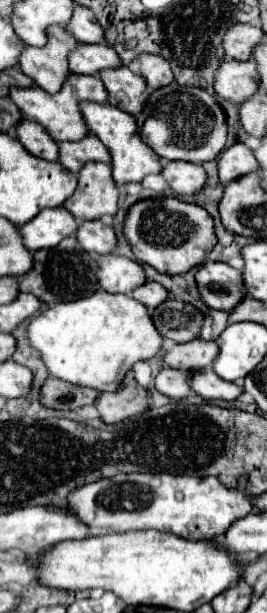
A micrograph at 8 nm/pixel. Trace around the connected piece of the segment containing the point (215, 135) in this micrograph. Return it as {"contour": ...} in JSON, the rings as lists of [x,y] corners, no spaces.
{"contour":[[[175,82],[163,86],[163,88],[157,88],[155,92],[149,94],[145,108],[137,116],[139,128],[143,126],[147,116],[165,122],[171,132],[169,148],[173,148],[173,152],[169,152],[169,148],[157,148],[159,156],[165,160],[185,160],[185,162],[193,162],[193,164],[203,164],[207,160],[215,160],[225,146],[227,124],[225,124],[223,108],[217,104],[217,100],[211,94],[207,94],[201,88],[181,86]]]}

